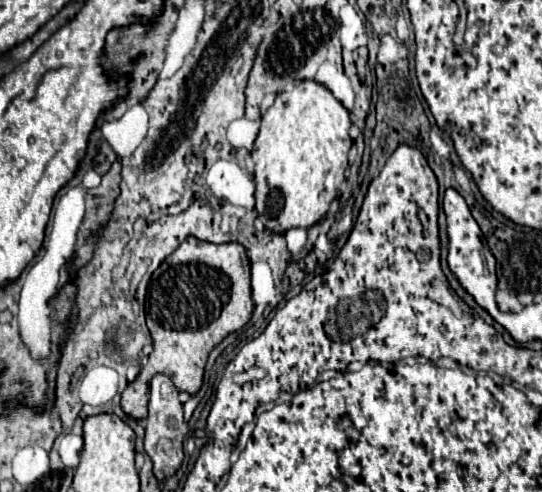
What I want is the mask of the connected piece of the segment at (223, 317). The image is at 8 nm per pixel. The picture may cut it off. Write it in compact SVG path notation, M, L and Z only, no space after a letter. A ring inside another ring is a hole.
M194 236L186 238L152 274L146 294L146 320L152 332L154 350L148 364L122 392L122 410L132 418L148 416L150 380L162 372L178 390L196 394L204 380L208 354L230 332L240 330L252 316L250 260L246 248L238 242L212 244Z

